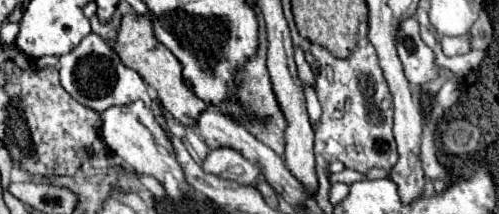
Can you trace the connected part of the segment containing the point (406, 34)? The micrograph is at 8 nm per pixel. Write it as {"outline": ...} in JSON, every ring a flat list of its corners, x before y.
{"outline":[[407,17,397,27,397,53,411,85,423,85,435,79,435,57,433,51,421,41,419,23,415,17]]}

